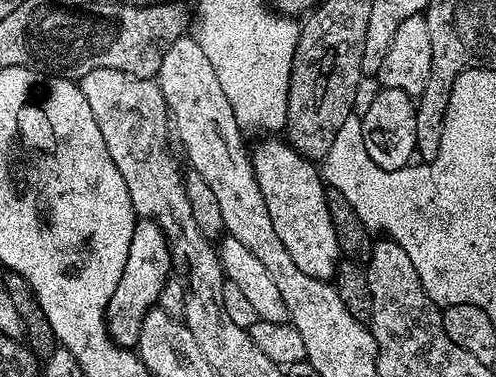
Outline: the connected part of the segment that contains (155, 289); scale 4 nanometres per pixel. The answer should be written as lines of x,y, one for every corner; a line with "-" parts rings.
151,220
141,221
134,232
134,240
130,240
130,252
126,256
126,268
122,268
122,276
114,288
114,296
110,296
110,304
104,313
104,321
108,323
108,334
117,346
132,348
137,345
144,314
159,303
164,283
172,273
172,253
168,251
167,236
165,236
157,222

